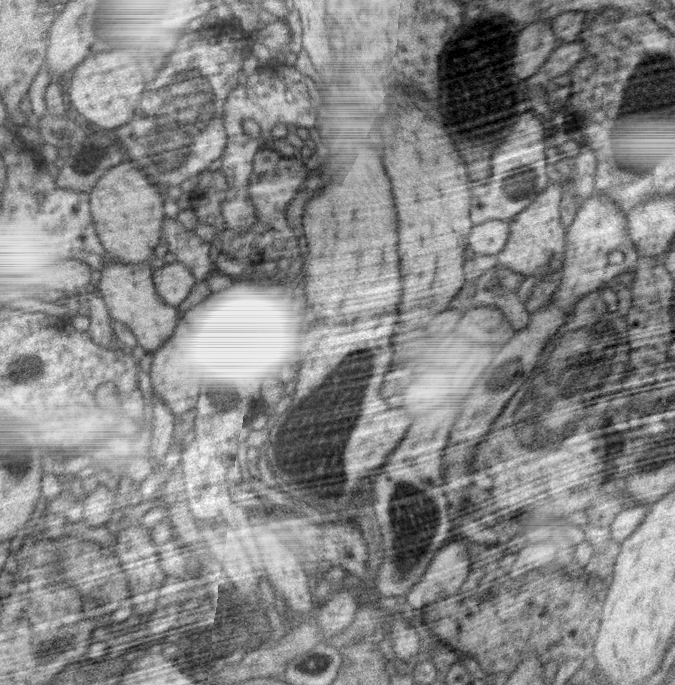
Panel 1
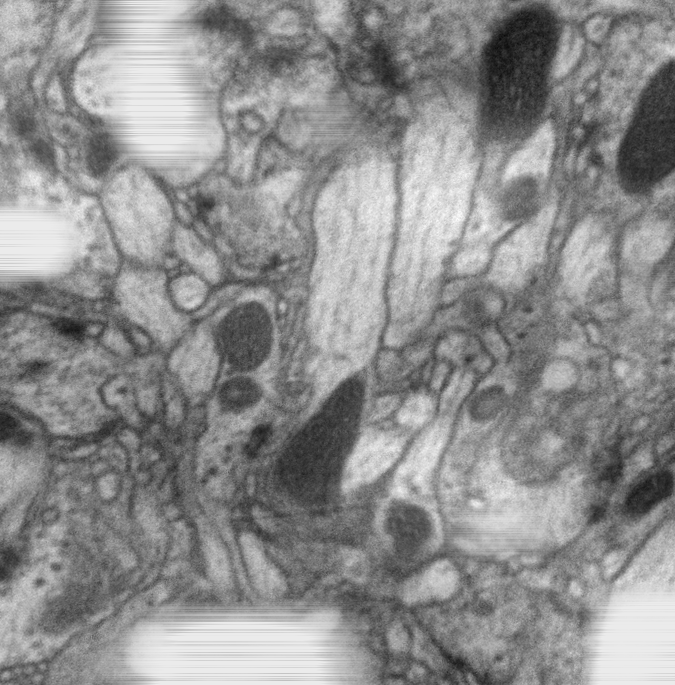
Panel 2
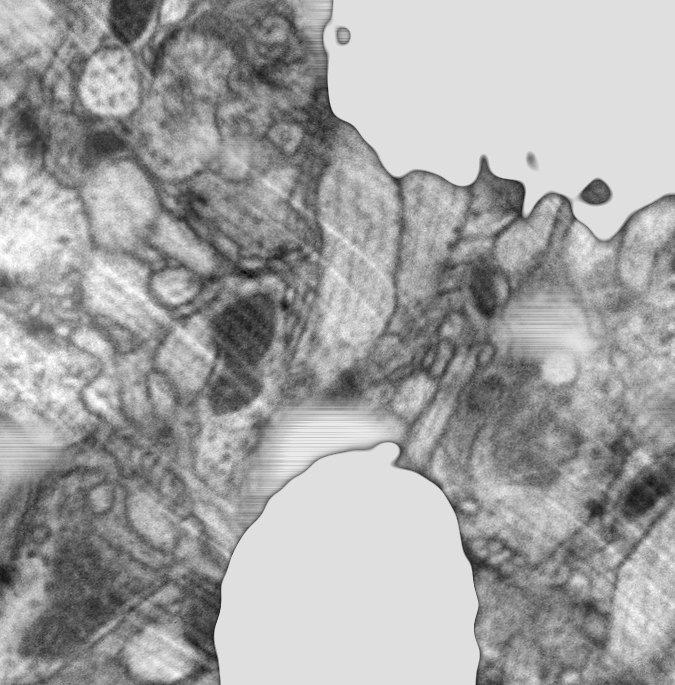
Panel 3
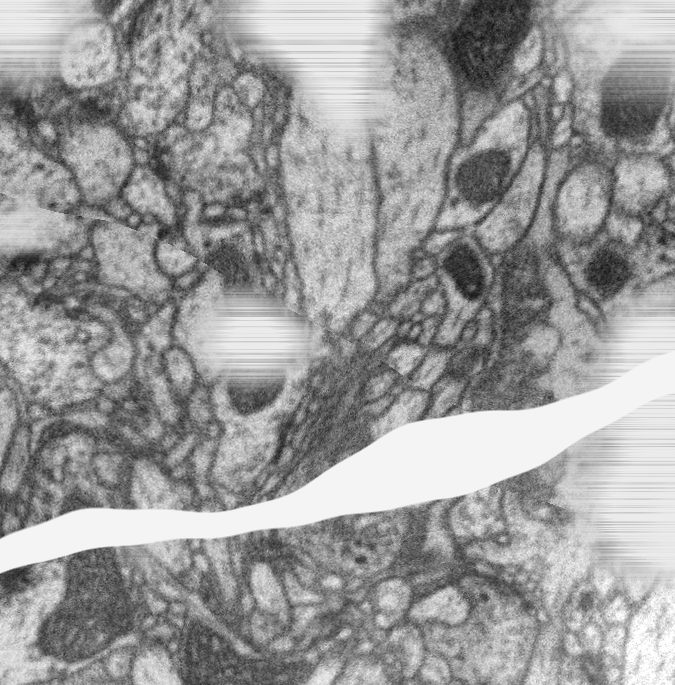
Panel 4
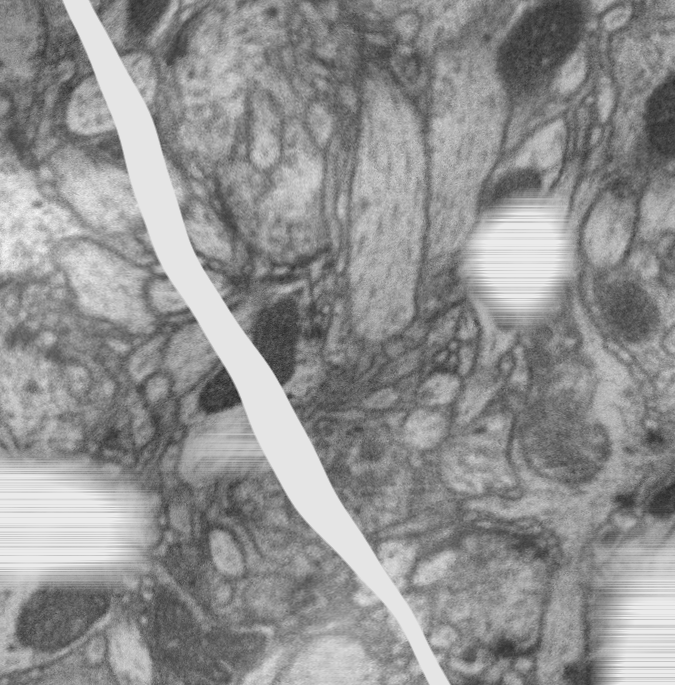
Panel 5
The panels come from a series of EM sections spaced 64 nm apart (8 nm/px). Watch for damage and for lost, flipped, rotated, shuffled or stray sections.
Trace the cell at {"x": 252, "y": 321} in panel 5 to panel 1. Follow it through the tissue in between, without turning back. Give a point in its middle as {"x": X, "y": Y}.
{"x": 176, "y": 371}

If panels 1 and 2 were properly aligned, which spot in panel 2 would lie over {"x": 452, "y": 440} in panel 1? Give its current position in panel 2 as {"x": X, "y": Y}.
{"x": 445, "y": 463}

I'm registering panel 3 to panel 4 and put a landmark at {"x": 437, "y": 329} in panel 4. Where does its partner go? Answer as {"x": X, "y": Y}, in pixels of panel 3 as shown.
{"x": 453, "y": 353}

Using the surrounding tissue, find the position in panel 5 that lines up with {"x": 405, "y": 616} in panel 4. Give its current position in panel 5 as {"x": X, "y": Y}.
{"x": 408, "y": 584}

